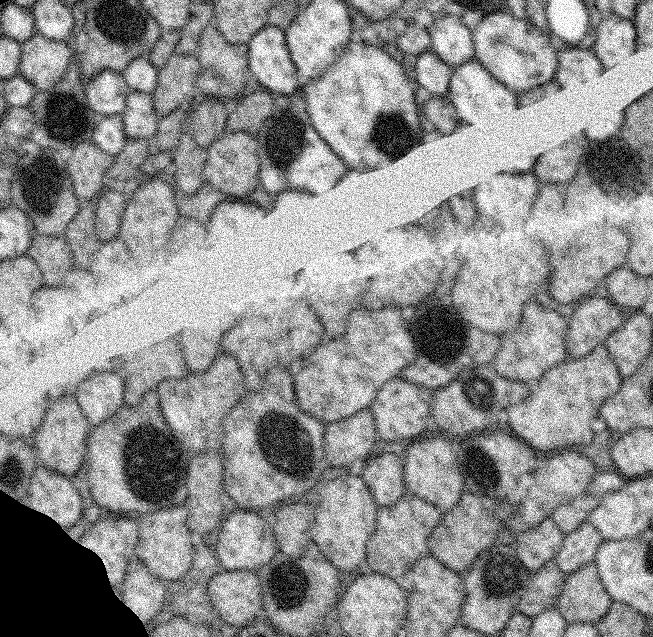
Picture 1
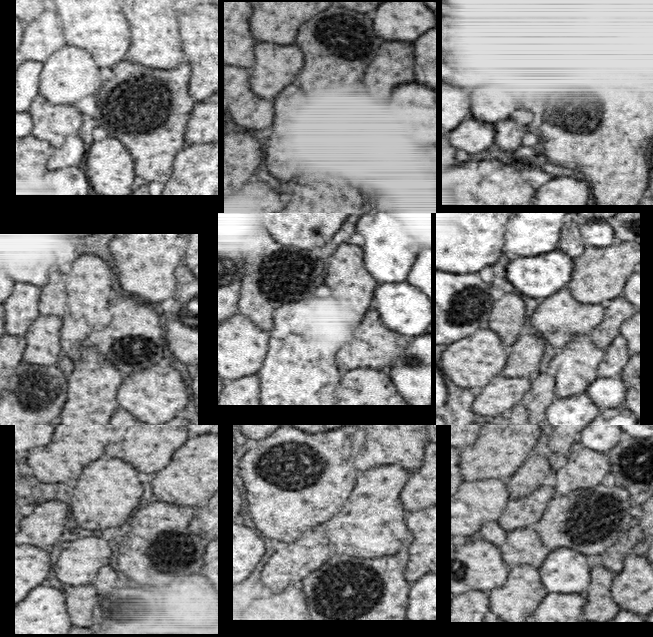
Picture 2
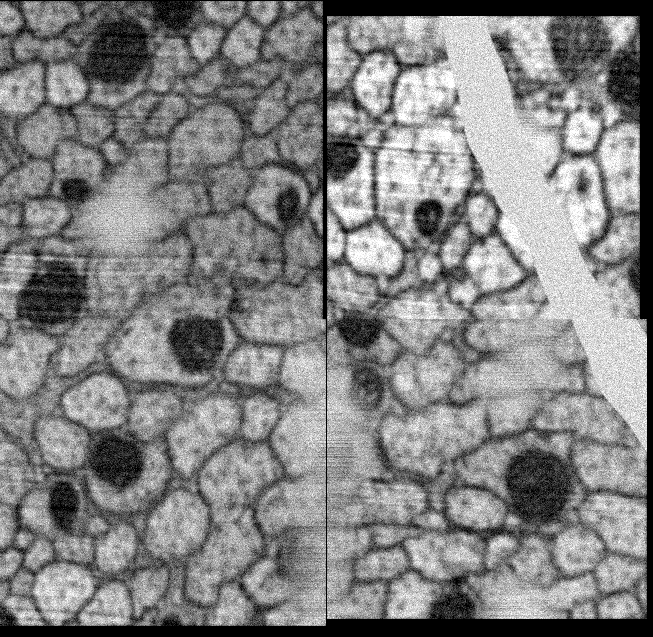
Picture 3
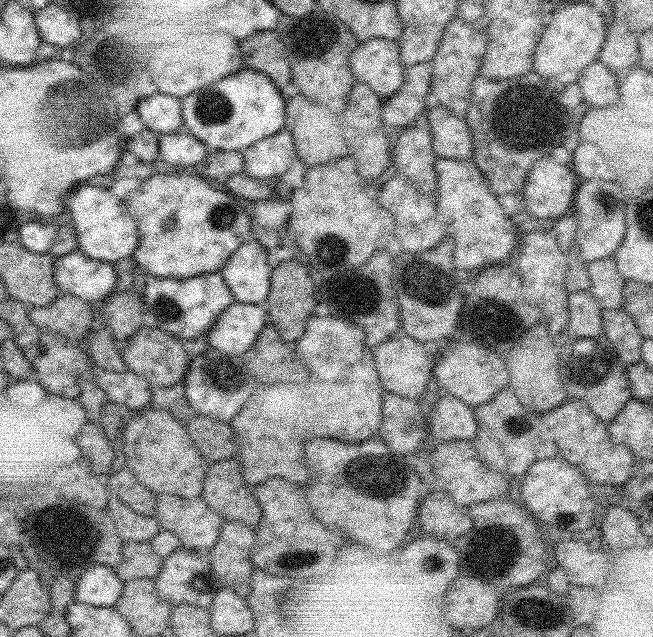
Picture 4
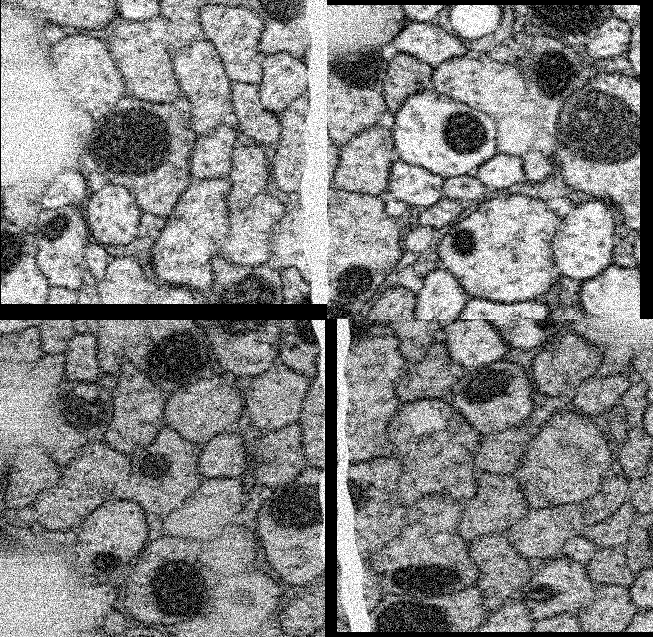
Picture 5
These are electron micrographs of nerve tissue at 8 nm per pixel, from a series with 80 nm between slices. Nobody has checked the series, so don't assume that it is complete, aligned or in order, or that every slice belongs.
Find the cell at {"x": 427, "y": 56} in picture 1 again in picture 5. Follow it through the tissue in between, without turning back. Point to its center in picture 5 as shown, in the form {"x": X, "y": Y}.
{"x": 503, "y": 170}

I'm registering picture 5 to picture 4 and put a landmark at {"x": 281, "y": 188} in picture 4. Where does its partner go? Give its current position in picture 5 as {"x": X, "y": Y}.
{"x": 405, "y": 215}

